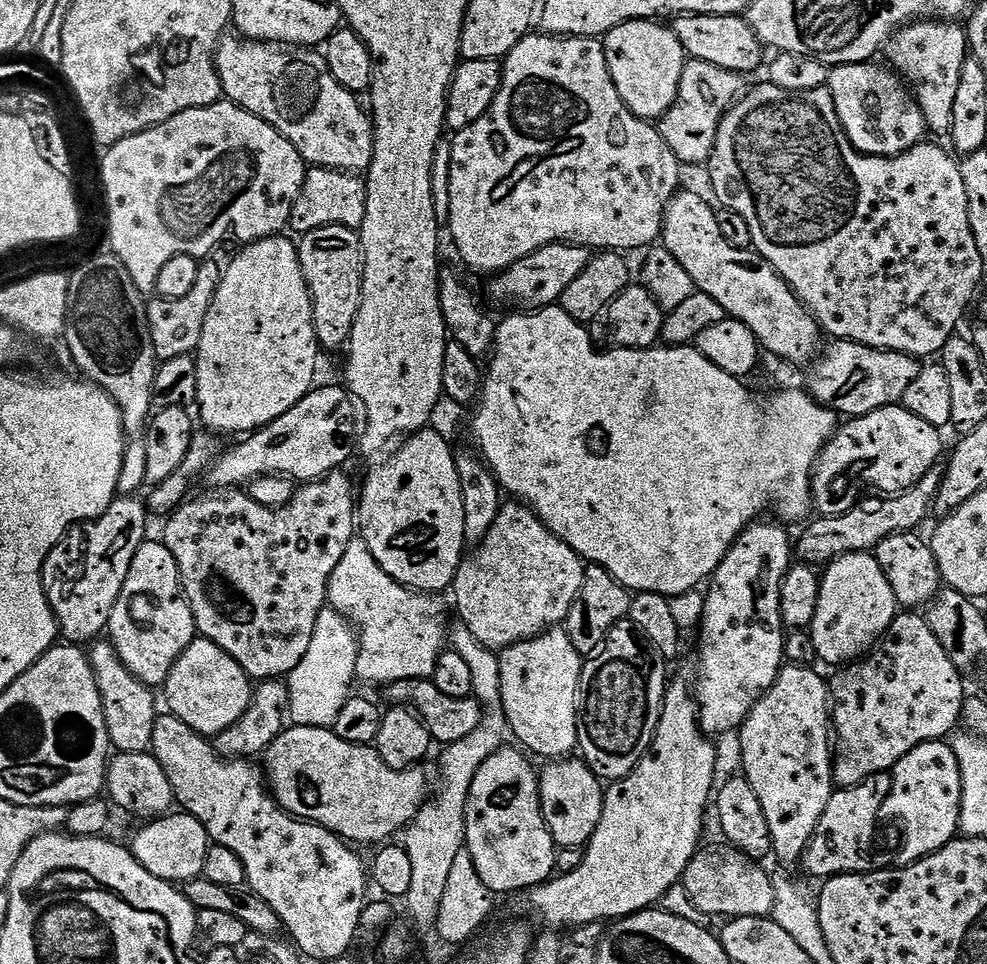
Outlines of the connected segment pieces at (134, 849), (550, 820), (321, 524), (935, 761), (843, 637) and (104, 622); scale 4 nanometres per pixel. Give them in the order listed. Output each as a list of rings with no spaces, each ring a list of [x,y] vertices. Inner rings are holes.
[[[175,812],[157,817],[142,827],[134,836],[130,851],[135,860],[156,878],[175,884],[199,879],[203,873],[206,854],[210,847],[208,831],[192,815]]]
[[[556,758],[539,773],[540,812],[550,830],[557,849],[583,849],[589,838],[598,830],[598,818],[602,818],[605,785],[595,776],[583,759]]]
[[[337,470],[331,472],[329,476],[322,477],[321,480],[301,483],[295,489],[292,500],[277,508],[260,505],[248,495],[247,491],[228,490],[223,494],[212,494],[216,496],[204,496],[201,500],[189,499],[167,517],[165,524],[168,525],[164,528],[162,542],[168,547],[170,554],[174,554],[178,562],[180,585],[184,588],[184,597],[188,599],[188,604],[192,607],[197,633],[203,639],[214,642],[222,650],[226,650],[226,654],[230,654],[234,662],[242,666],[242,670],[253,682],[291,677],[294,666],[302,662],[310,646],[310,638],[314,638],[314,626],[318,622],[318,614],[328,604],[328,583],[334,574],[334,566],[342,562],[342,554],[346,554],[346,546],[350,546],[350,542],[358,532],[358,504],[354,499],[354,484],[352,488],[346,473],[347,471]]]
[[[931,740],[906,754],[892,769],[892,789],[884,803],[883,815],[900,820],[900,828],[908,835],[901,865],[926,858],[942,846],[957,839],[962,806],[962,774],[951,743]]]
[[[851,552],[837,556],[823,569],[818,610],[810,625],[817,657],[835,666],[847,666],[861,659],[884,639],[897,615],[894,590],[890,590],[890,582],[882,574],[875,555]]]
[[[123,496],[113,500],[110,507],[98,519],[69,528],[44,563],[44,593],[48,599],[48,605],[52,607],[52,613],[56,615],[59,635],[67,643],[77,646],[87,645],[95,641],[107,629],[114,606],[122,594],[126,574],[130,574],[130,562],[134,562],[134,554],[138,546],[146,539],[144,523],[150,520],[150,516],[146,511],[145,501],[135,500],[132,496]]]

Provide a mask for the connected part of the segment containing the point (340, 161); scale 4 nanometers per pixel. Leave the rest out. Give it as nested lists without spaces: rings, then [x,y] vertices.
[[[235,38],[236,40],[221,39],[220,47],[216,50],[216,72],[220,76],[220,86],[223,95],[232,103],[240,108],[245,108],[250,114],[254,114],[258,118],[262,118],[262,122],[266,122],[270,126],[274,126],[274,130],[278,130],[289,142],[296,147],[298,154],[304,159],[305,165],[315,166],[318,168],[333,168],[339,172],[351,172],[353,174],[367,173],[370,162],[372,161],[372,151],[374,150],[374,134],[372,133],[371,115],[359,104],[357,93],[346,90],[346,86],[342,86],[334,78],[334,74],[330,74],[330,66],[326,62],[326,58],[319,51],[311,48],[298,48],[295,46],[273,46],[255,40],[245,40],[243,38]]]

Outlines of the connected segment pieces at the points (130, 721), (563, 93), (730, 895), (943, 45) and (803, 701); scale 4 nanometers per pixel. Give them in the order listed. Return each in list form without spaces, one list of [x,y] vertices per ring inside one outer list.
[[[97,639],[95,643],[87,649],[86,655],[92,664],[92,673],[96,679],[98,694],[102,698],[102,710],[104,711],[104,717],[106,718],[109,745],[111,745],[116,752],[149,751],[152,746],[152,734],[158,715],[156,700],[152,697],[155,696],[153,689],[149,688],[146,684],[142,684],[140,681],[135,680],[133,676],[124,669],[123,664],[121,664],[120,659],[116,657],[116,653],[112,651],[112,645],[107,639]]]
[[[529,34],[524,36],[522,42],[518,42],[518,46],[514,46],[514,50],[510,50],[510,54],[504,57],[502,61],[502,67],[504,69],[502,82],[500,83],[498,94],[490,106],[490,110],[486,114],[482,114],[482,118],[478,118],[478,122],[466,126],[466,130],[455,133],[450,140],[452,146],[452,153],[450,154],[450,214],[448,215],[446,228],[447,231],[452,231],[452,240],[456,243],[456,248],[460,251],[460,256],[464,259],[465,266],[473,268],[476,272],[492,272],[491,274],[505,272],[507,268],[514,266],[514,262],[518,262],[522,258],[534,254],[540,248],[546,247],[547,244],[574,244],[589,250],[625,250],[624,248],[644,247],[644,249],[647,249],[649,246],[655,245],[657,241],[661,239],[664,230],[664,211],[668,208],[668,203],[671,202],[672,197],[676,195],[678,189],[681,187],[680,171],[682,171],[682,165],[680,161],[677,160],[676,155],[672,153],[670,146],[666,146],[666,142],[662,138],[659,127],[657,127],[655,123],[647,120],[639,120],[639,118],[622,102],[622,98],[618,94],[618,90],[610,78],[610,70],[606,66],[606,54],[604,53],[603,43],[601,43],[599,39],[590,36],[536,35],[537,34]]]
[[[730,848],[726,850],[699,851],[687,864],[682,881],[691,904],[702,914],[708,916],[769,917],[772,913],[775,893],[771,875],[764,872],[757,863],[749,860],[743,853]]]
[[[913,22],[892,35],[892,39],[886,45],[886,56],[887,52],[887,63],[915,96],[924,120],[928,123],[928,132],[942,138],[950,137],[958,78],[962,74],[964,61],[970,56],[967,31],[956,22]]]
[[[793,664],[781,668],[774,686],[760,697],[738,730],[744,755],[742,775],[762,802],[775,859],[784,864],[803,857],[834,791],[830,684],[816,671]]]

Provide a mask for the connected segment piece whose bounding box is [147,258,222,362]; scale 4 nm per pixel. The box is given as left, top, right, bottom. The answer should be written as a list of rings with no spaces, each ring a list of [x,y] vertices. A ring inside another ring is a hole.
[[[215,259],[200,260],[198,282],[194,282],[194,290],[186,294],[186,298],[173,300],[153,299],[148,307],[148,329],[152,339],[152,349],[156,352],[157,361],[163,362],[170,358],[193,355],[199,349],[202,338],[202,326],[206,326],[206,314],[210,314],[210,306],[214,302],[214,294],[220,285],[222,275],[221,265],[215,264]]]

